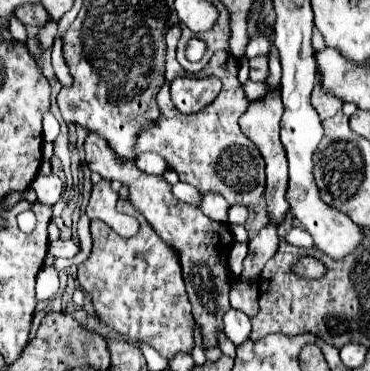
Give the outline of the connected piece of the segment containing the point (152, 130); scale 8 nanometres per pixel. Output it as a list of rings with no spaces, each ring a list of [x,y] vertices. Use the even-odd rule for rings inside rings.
[[[172,26],[172,30],[168,30],[166,34],[166,82],[156,96],[160,116],[154,124],[142,128],[134,150],[136,154],[160,154],[166,160],[168,168],[174,168],[178,172],[180,182],[186,182],[202,192],[218,192],[228,200],[230,206],[256,206],[264,194],[264,160],[252,140],[246,138],[238,126],[238,118],[250,104],[250,100],[244,96],[242,84],[238,82],[238,58],[234,58],[230,52],[216,52],[202,74],[220,78],[224,84],[222,92],[198,114],[182,114],[170,100],[170,82],[176,78],[176,70],[180,68],[176,60],[178,38],[180,30],[178,26]]]

